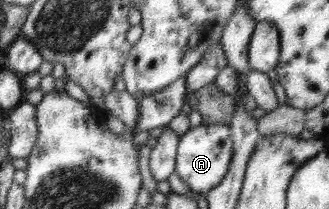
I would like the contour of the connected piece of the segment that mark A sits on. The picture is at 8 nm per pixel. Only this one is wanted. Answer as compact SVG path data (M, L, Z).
M200 125L188 129L178 139L175 174L190 186L191 192L207 192L228 173L232 161L232 139L227 125Z

